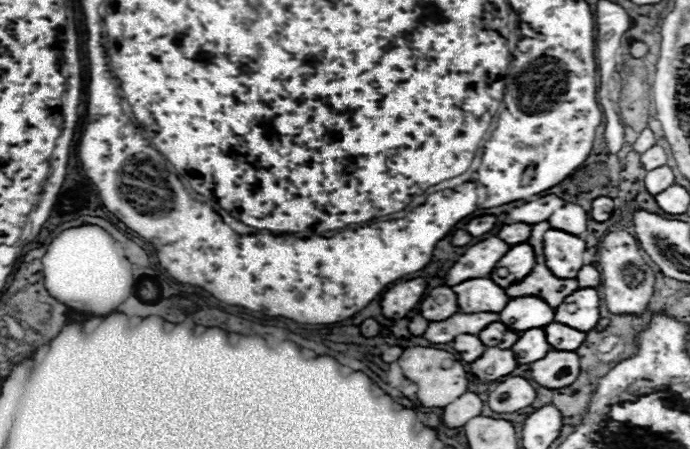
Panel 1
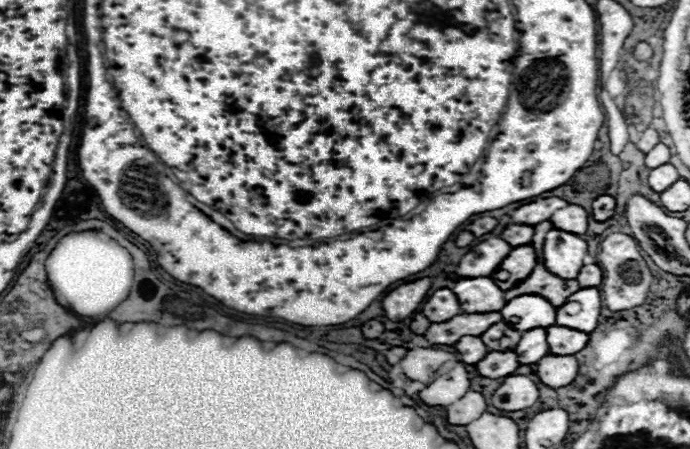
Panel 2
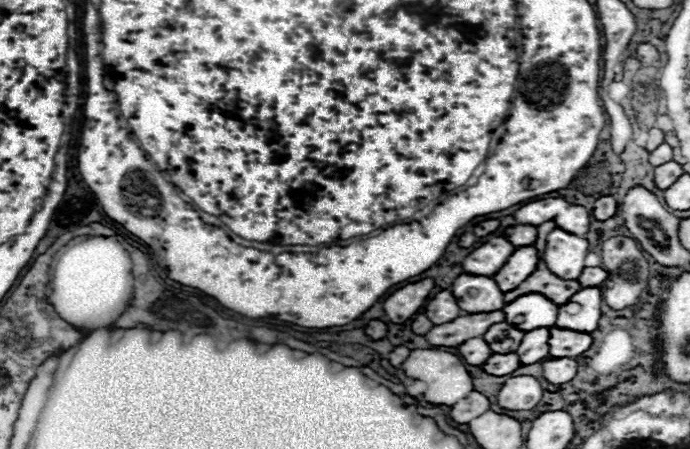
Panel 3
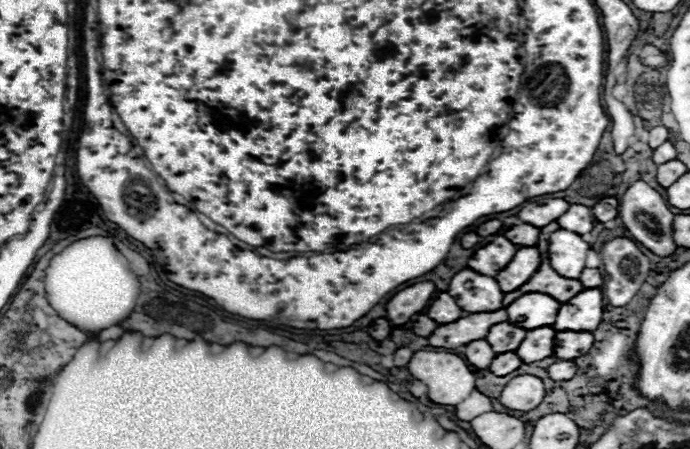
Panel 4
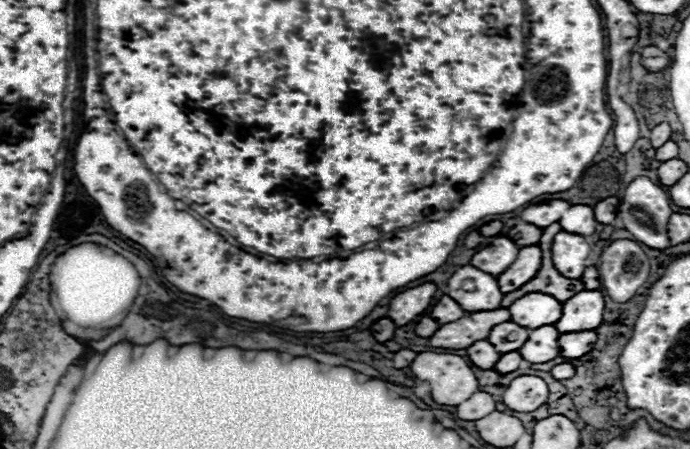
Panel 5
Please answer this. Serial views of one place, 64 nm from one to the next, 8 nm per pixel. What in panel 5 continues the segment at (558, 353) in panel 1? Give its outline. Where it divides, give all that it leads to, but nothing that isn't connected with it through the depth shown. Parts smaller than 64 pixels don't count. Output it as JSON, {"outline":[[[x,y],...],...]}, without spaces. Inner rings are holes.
{"outline":[[[562,362],[562,364],[558,364],[558,366],[554,366],[552,370],[550,370],[550,374],[552,374],[552,378],[556,378],[556,380],[568,380],[568,378],[572,378],[574,376],[574,366],[570,364],[570,362]]]}

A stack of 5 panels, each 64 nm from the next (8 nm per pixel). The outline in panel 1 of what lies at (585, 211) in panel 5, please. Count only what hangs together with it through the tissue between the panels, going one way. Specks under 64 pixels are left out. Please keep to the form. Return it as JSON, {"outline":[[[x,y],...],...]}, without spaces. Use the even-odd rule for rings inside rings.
{"outline":[[[564,204],[548,218],[550,228],[570,232],[574,236],[580,236],[586,232],[586,222],[588,222],[588,212],[578,204]]]}

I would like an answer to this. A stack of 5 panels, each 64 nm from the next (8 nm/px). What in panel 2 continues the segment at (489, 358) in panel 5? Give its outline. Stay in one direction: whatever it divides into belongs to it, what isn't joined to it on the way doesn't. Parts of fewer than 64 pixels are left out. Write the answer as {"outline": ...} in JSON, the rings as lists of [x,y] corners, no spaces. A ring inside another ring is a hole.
{"outline":[[[462,336],[462,338],[454,344],[454,348],[460,352],[460,360],[462,360],[464,364],[476,364],[476,362],[480,362],[480,360],[486,356],[486,352],[488,352],[488,348],[486,348],[486,344],[480,340],[480,336]]]}

